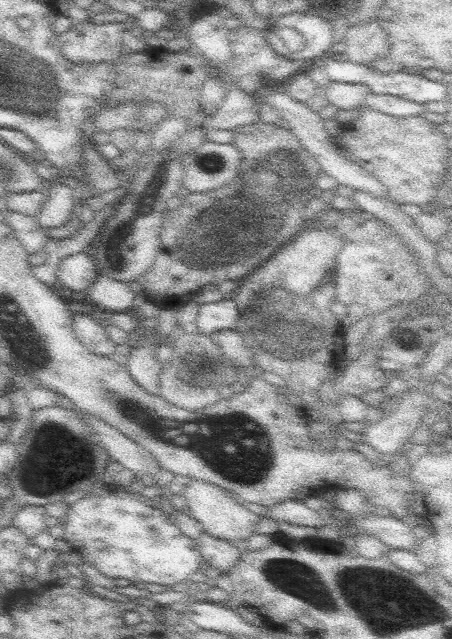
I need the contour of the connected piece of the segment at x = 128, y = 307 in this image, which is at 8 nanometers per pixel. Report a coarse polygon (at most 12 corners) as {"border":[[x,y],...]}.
{"border":[[99,274],[87,295],[108,314],[133,311],[130,283]]}

